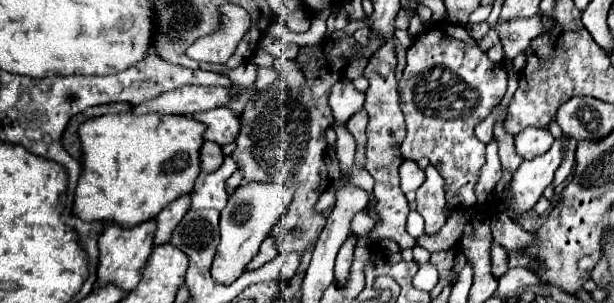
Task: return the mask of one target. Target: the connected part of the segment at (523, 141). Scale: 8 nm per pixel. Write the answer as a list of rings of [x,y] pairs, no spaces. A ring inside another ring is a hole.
[[[524,128],[518,136],[516,136],[516,152],[524,158],[524,160],[532,160],[536,156],[542,156],[544,152],[548,152],[548,148],[552,146],[554,136],[550,134],[548,128]]]

